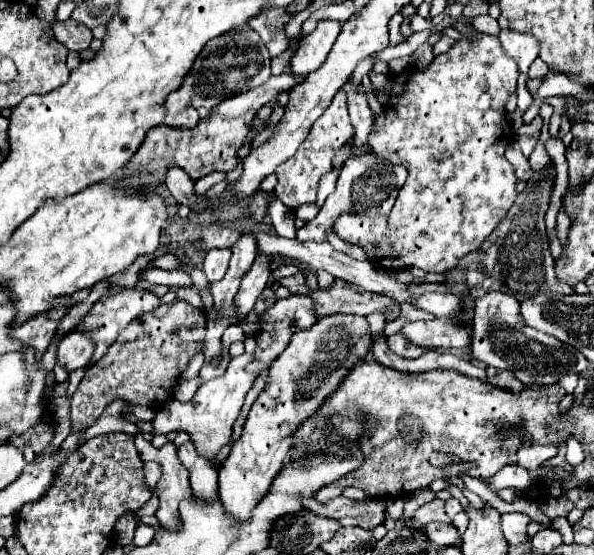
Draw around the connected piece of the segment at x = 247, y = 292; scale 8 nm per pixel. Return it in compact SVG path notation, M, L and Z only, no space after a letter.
M258 254L252 268L244 274L240 290L236 294L236 304L234 304L238 322L242 322L248 316L248 312L254 308L256 298L268 286L268 278L270 278L270 268L268 266L270 266L270 258Z

